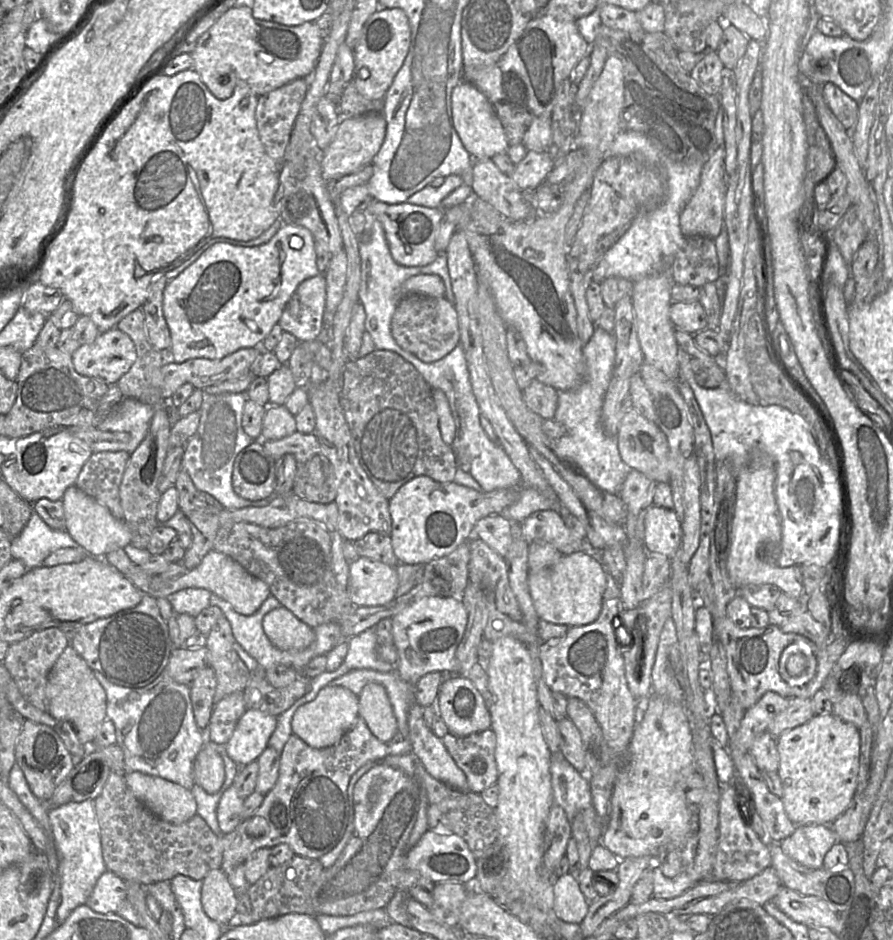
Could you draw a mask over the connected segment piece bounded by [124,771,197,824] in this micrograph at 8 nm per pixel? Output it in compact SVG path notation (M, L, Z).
M126 771L124 778L134 796L161 819L180 824L197 814L192 791L157 776Z

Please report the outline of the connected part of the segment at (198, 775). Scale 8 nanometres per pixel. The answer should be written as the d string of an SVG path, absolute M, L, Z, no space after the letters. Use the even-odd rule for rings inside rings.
M204 745L194 760L193 777L195 784L207 793L216 793L225 781L224 761L219 752Z

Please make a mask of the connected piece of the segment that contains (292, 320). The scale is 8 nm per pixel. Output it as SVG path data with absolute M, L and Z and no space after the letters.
M324 275L313 276L301 282L278 321L283 331L292 334L299 342L313 341L323 328L326 305Z

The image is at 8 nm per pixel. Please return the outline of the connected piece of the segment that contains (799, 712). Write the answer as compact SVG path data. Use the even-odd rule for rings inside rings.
M790 698L789 706L774 718L767 732L777 739L784 732L808 722L814 715L812 699Z

